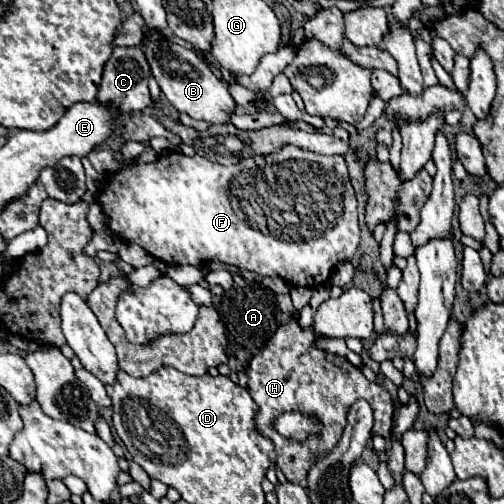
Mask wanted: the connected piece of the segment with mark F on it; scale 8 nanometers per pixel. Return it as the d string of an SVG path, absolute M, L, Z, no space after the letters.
M285 146L283 150L269 156L269 168L265 156L251 156L241 160L235 166L223 166L217 162L211 162L203 156L185 156L181 152L171 152L171 162L165 158L159 158L153 164L133 164L121 168L117 174L111 174L107 178L105 190L99 194L99 204L103 206L105 214L109 216L109 228L121 236L125 242L139 244L147 254L153 258L165 262L165 264L193 264L203 266L211 260L219 260L223 264L237 266L239 270L251 270L259 276L279 276L291 286L305 286L305 288L317 288L329 280L329 274L339 262L351 260L355 256L355 248L359 244L359 226L357 226L357 198L355 190L351 186L351 178L347 172L347 164L343 156L323 156L309 150L301 150L297 146Z

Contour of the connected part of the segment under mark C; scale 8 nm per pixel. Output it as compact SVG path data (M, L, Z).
M115 46L111 58L105 64L97 100L105 102L105 104L117 104L117 108L121 112L143 110L151 104L151 96L149 96L149 88L147 88L149 76L151 76L149 62L147 62L141 46Z

